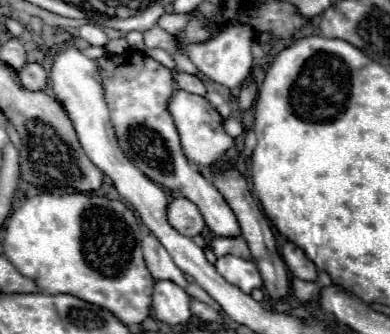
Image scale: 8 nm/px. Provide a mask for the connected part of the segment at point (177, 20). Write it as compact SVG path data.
M164 13L158 19L158 27L166 29L170 35L178 35L184 29L186 21L188 21L188 15L168 15L168 13Z

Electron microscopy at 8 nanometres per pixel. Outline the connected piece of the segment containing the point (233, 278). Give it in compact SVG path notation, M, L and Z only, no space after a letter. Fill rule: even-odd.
M224 255L218 257L216 261L216 271L232 285L242 289L244 293L250 293L256 287L262 287L262 277L252 261L244 261L234 255Z

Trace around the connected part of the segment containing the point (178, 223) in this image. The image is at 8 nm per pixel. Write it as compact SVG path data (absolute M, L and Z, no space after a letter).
M176 197L168 205L168 223L182 235L194 237L204 229L204 219L198 207L186 197Z

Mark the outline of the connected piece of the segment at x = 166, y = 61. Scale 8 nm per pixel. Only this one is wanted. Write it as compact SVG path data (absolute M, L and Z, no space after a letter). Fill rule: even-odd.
M155 48L152 51L148 52L147 55L150 55L152 58L156 59L158 62L170 70L173 70L175 67L172 56L162 49Z

